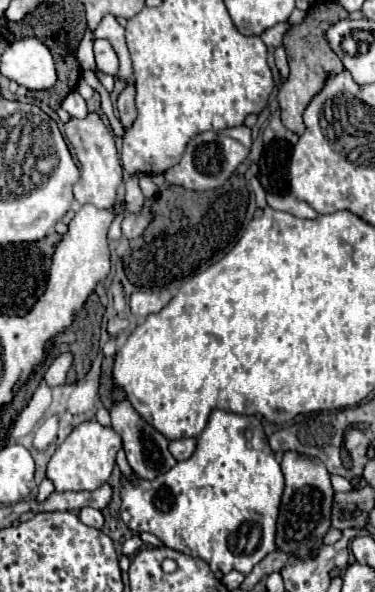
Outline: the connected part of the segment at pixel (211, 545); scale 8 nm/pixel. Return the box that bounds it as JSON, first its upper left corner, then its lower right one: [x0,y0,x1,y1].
[120,410,284,574]

